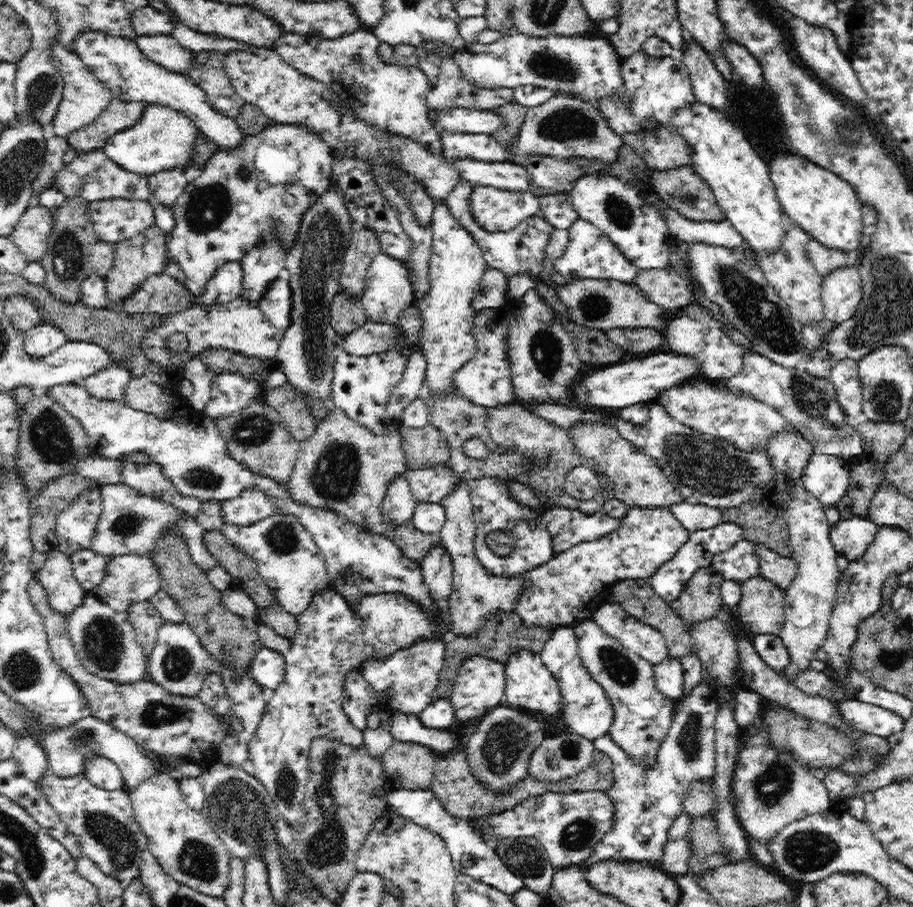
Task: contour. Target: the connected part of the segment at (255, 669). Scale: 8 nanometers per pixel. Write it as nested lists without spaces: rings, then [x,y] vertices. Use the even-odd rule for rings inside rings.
[[[260,649],[250,664],[251,678],[256,679],[269,694],[284,680],[286,659],[280,651]]]

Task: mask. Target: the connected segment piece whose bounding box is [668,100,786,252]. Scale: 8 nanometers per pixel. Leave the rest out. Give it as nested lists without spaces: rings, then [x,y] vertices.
[[[698,100],[676,108],[672,116],[669,116],[668,126],[675,128],[685,138],[693,169],[706,181],[706,184],[710,185],[720,209],[726,213],[726,220],[730,221],[738,234],[744,237],[744,244],[748,244],[754,252],[777,251],[785,235],[786,216],[769,177],[767,162],[752,150],[744,131],[736,128],[726,113],[716,111],[712,104],[700,103]]]

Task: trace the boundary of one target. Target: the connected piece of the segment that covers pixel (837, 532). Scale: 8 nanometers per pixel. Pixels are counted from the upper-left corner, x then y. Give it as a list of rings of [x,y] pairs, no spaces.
[[[853,516],[832,524],[830,536],[835,544],[836,554],[844,554],[850,561],[860,558],[874,542],[880,525],[867,516]]]

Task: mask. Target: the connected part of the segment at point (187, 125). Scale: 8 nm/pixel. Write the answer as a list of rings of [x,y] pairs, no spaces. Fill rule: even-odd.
[[[146,103],[143,116],[140,120],[126,131],[118,132],[110,136],[107,143],[101,148],[109,160],[118,164],[122,169],[128,172],[136,172],[141,175],[151,175],[163,170],[184,169],[185,165],[193,159],[193,150],[200,129],[187,117],[170,107],[161,106],[161,104]]]

